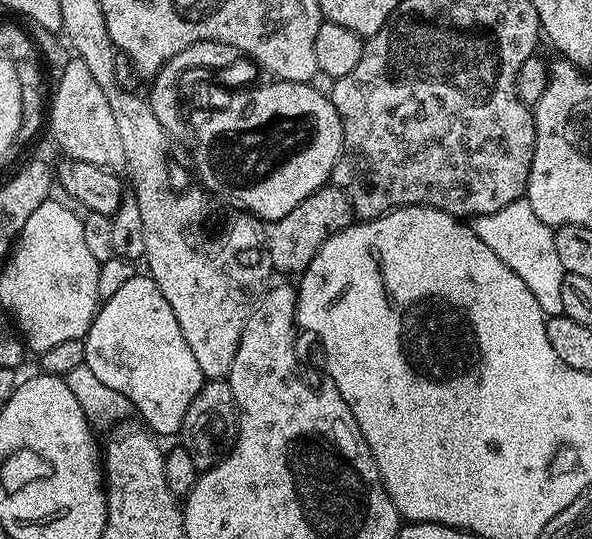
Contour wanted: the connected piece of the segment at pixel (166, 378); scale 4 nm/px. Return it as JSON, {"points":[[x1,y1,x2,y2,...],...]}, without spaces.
{"points":[[136,273,132,281,99,306,84,342,84,366,92,369,108,389,127,395,137,418,155,436,177,436,181,432,184,413,188,413,188,405,200,393,204,380,196,356,184,341,184,333,180,333,180,321,176,321,168,297,160,293,149,274]]}

